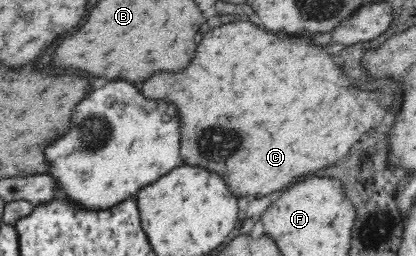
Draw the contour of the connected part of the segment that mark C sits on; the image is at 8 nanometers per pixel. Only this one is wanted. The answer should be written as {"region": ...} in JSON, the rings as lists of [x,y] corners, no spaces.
{"region":[[[236,20],[203,34],[195,58],[185,70],[157,72],[143,84],[141,92],[177,106],[181,114],[181,158],[187,164],[221,172],[235,196],[265,196],[291,184],[293,178],[343,158],[387,114],[389,98],[383,92],[357,90],[351,78],[341,68],[331,68],[331,64],[313,36],[279,38],[249,20]]]}

